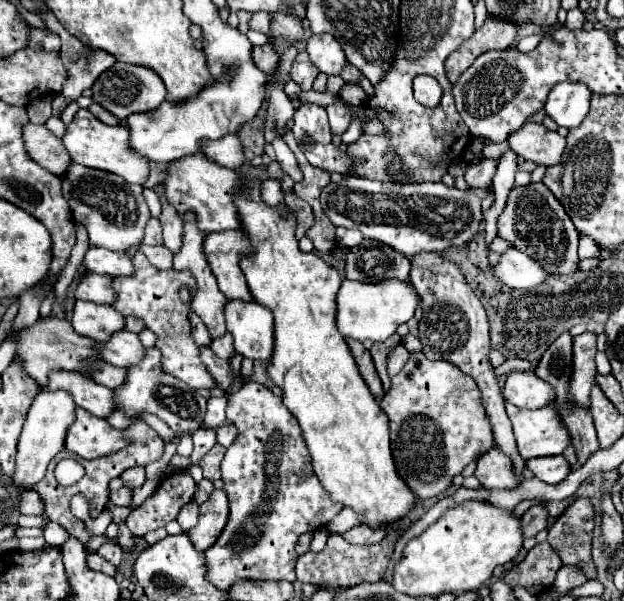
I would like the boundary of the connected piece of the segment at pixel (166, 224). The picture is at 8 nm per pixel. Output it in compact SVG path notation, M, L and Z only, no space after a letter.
M160 195L162 201L162 215L158 217L162 223L162 231L164 231L164 245L172 251L178 253L178 249L182 247L182 221L178 219L178 215L172 211L172 207L168 207Z

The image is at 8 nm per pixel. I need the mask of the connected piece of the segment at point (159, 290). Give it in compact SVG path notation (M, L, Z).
M138 251L132 257L134 263L134 275L130 277L114 277L112 287L116 293L114 309L122 315L140 317L146 327L156 335L156 347L162 351L162 367L190 385L192 389L212 389L216 381L206 371L202 361L198 359L198 345L192 341L190 335L190 323L188 323L188 309L184 303L180 303L178 287L186 285L194 291L194 279L188 271L158 271L154 265L148 263L146 255Z

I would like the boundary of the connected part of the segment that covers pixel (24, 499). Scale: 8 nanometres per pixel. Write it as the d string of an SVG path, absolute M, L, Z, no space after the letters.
M34 489L20 493L20 507L18 509L24 515L42 515L42 511L44 511L40 495Z

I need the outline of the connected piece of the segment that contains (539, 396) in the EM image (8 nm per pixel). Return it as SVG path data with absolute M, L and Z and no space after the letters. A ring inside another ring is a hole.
M530 371L510 373L504 385L504 399L516 407L538 409L554 399L554 389Z

